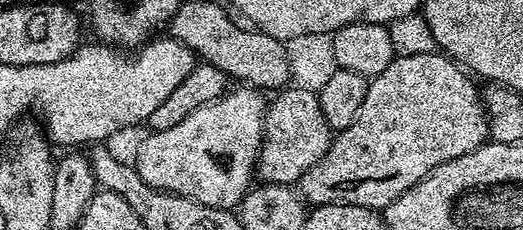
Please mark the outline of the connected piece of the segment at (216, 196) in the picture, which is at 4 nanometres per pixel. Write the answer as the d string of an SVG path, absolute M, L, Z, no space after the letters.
M253 87L234 88L227 91L220 99L192 111L188 119L180 119L176 127L168 127L159 133L151 132L150 137L144 138L138 145L138 161L136 160L140 179L144 179L154 189L163 189L165 193L196 199L196 203L204 203L208 207L233 210L241 206L242 198L250 192L256 177L268 101Z

